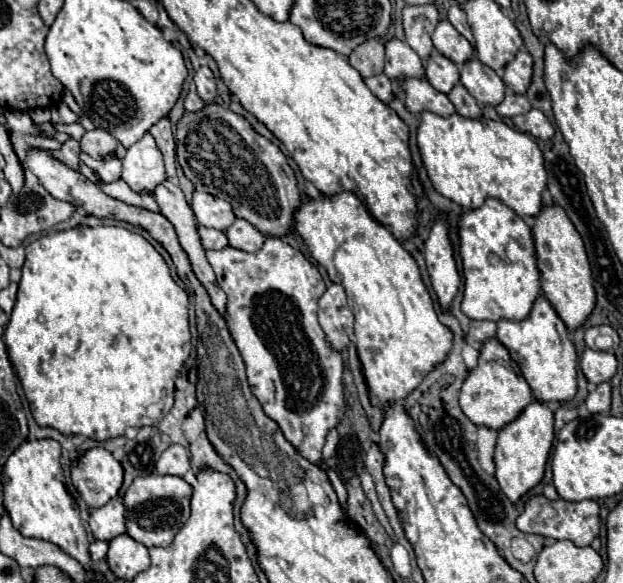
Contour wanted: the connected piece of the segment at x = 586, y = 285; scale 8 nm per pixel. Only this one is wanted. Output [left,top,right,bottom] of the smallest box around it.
[533,205,595,331]

